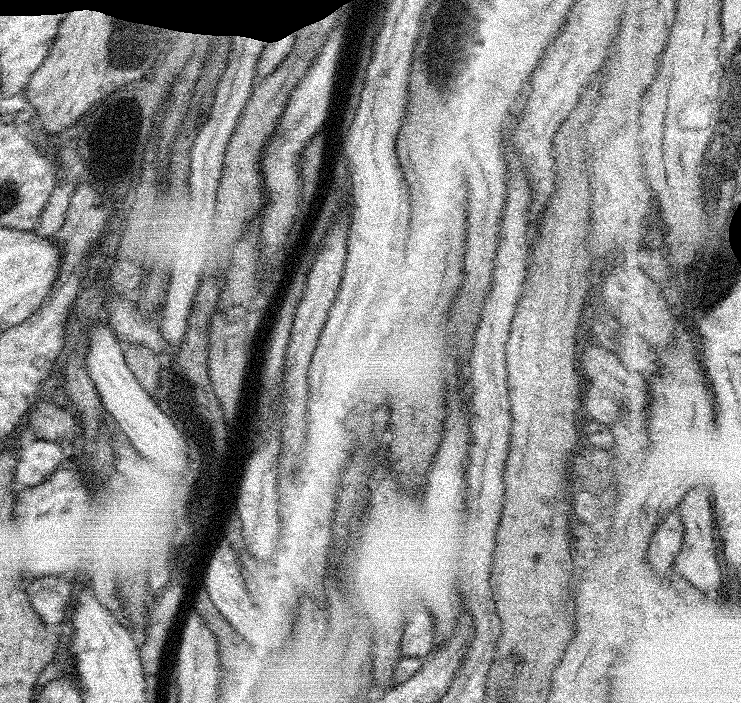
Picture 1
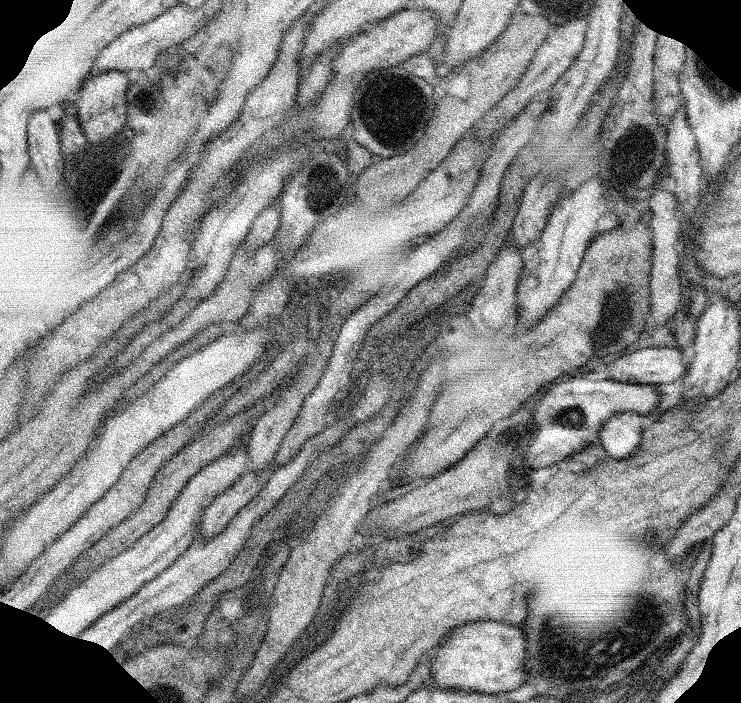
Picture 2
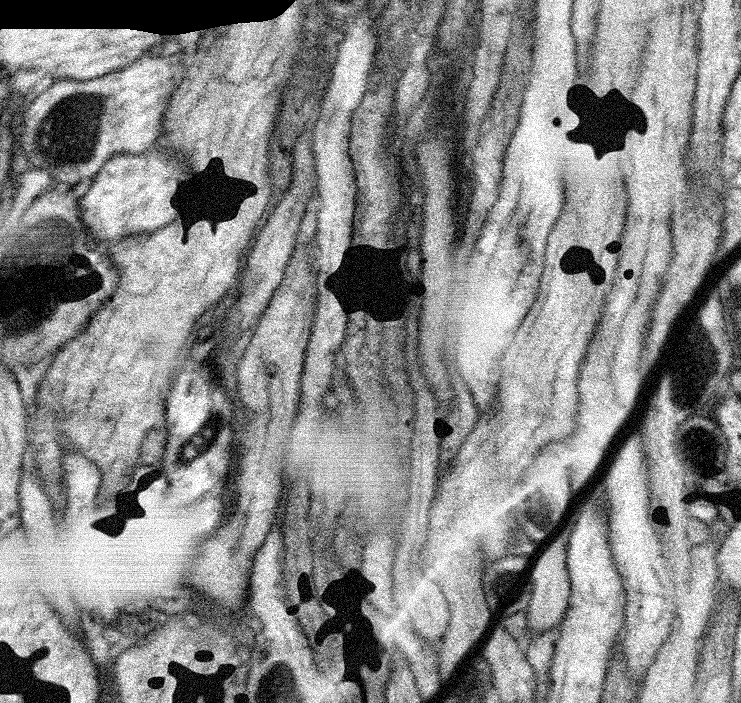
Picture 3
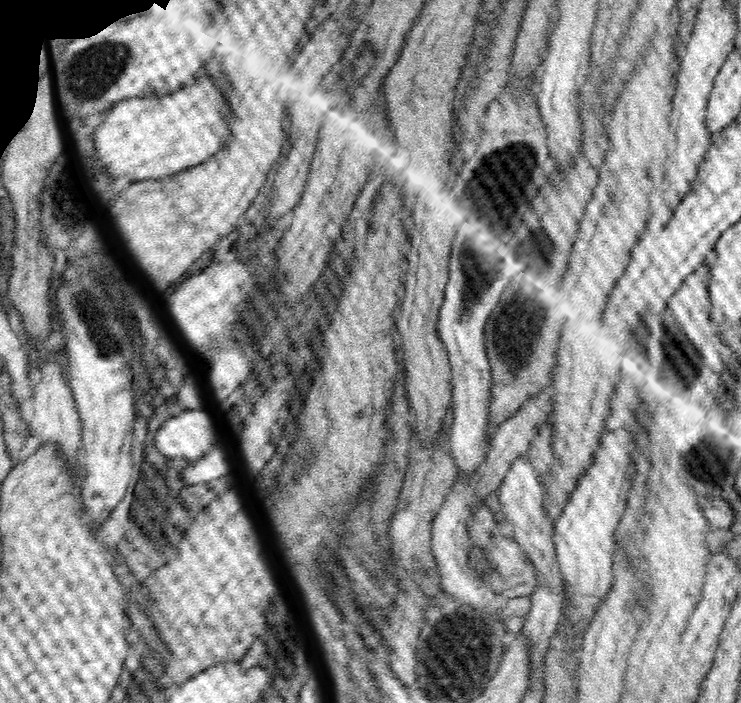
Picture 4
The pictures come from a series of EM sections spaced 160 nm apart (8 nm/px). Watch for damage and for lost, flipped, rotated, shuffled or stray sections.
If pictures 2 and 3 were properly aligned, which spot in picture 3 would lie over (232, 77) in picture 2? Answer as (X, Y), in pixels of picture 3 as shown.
(639, 515)

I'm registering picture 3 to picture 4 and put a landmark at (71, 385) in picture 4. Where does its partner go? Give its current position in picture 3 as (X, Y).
(45, 451)

